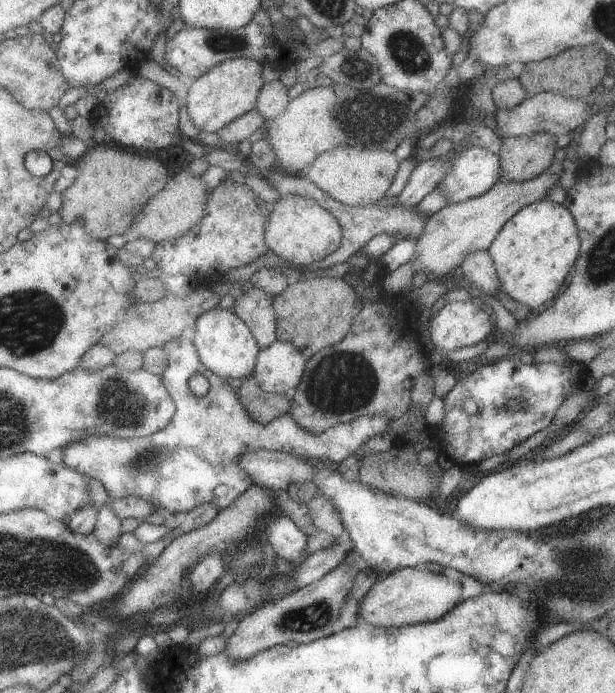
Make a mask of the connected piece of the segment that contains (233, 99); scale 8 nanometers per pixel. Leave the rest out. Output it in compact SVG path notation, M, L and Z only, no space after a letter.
M233 59L215 66L207 74L190 81L187 110L193 125L208 133L217 133L235 119L255 111L264 89L264 64L255 59Z

